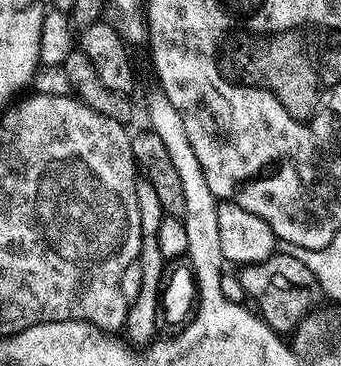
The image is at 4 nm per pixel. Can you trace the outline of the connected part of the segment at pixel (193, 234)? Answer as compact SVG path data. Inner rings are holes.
M154 90L149 96L148 127L159 134L159 138L163 138L163 146L167 146L167 154L171 154L171 163L175 166L175 170L179 170L179 180L183 182L183 196L185 198L183 219L187 226L187 246L189 247L187 260L197 275L197 290L199 292L205 288L205 300L213 300L213 304L221 304L221 296L226 293L226 289L221 284L221 267L226 267L227 262L223 258L219 246L219 218L217 217L219 201L215 194L211 194L211 186L207 186L203 166L199 166L199 158L195 158L195 150L191 150L191 142L187 139L187 130L183 130L183 118L179 118L179 110L175 110L175 106L171 106L169 99L160 90Z

